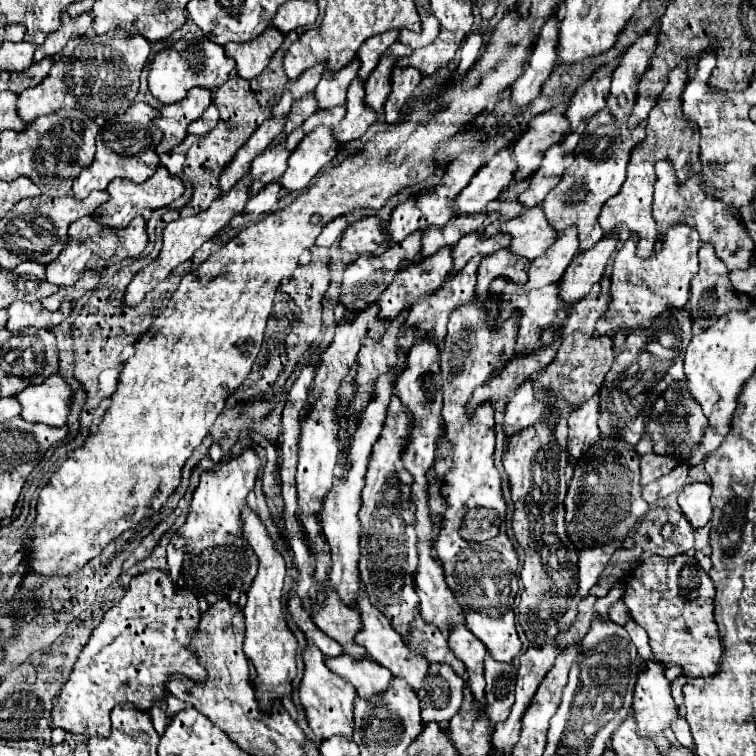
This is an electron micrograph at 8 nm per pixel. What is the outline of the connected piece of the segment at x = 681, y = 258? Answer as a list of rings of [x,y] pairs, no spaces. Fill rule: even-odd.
[[[689,223],[671,225],[659,239],[657,251],[647,259],[639,259],[635,247],[635,235],[631,235],[615,253],[611,301],[607,313],[597,321],[597,333],[613,335],[619,329],[633,331],[637,327],[649,327],[649,321],[655,315],[661,315],[667,307],[685,307],[689,301],[689,283],[697,275],[697,249],[701,247],[695,227]]]

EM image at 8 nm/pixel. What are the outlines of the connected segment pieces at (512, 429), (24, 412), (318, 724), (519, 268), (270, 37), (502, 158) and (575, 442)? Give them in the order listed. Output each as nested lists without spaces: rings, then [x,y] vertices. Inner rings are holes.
[[[533,379],[531,383],[517,387],[515,395],[505,407],[505,433],[513,435],[535,425],[543,415],[543,399],[547,399],[547,395],[551,395],[551,391],[541,391],[541,387],[535,387]]]
[[[51,375],[47,377],[43,383],[35,385],[35,387],[27,387],[27,391],[19,391],[19,395],[15,395],[19,405],[21,405],[21,417],[29,423],[45,423],[49,427],[63,427],[67,421],[67,413],[69,413],[69,399],[71,399],[71,387],[63,381],[61,375]]]
[[[307,645],[303,657],[305,657],[305,673],[301,679],[299,697],[301,697],[301,703],[305,705],[311,731],[321,739],[329,739],[333,735],[353,737],[353,733],[355,733],[353,701],[357,697],[355,687],[351,687],[351,683],[345,683],[343,679],[339,679],[339,675],[331,673],[323,661],[323,655],[313,645]]]
[[[507,249],[497,251],[495,255],[483,257],[479,271],[477,271],[477,275],[479,275],[477,295],[481,299],[487,299],[489,297],[489,283],[499,275],[507,275],[511,281],[525,285],[529,267],[531,267],[529,259],[519,259],[519,255],[507,255]]]
[[[267,27],[259,39],[251,43],[227,43],[225,55],[237,63],[237,73],[243,79],[257,77],[283,43],[283,33],[277,27]]]
[[[513,143],[501,147],[495,157],[477,171],[469,185],[455,199],[455,215],[479,213],[489,201],[499,197],[499,193],[513,181],[515,159],[511,159]]]
[[[595,393],[591,399],[587,399],[583,405],[579,405],[571,417],[569,417],[569,441],[567,441],[567,451],[573,463],[575,459],[581,457],[581,453],[591,447],[595,441],[599,441],[599,403],[601,403],[601,393]]]

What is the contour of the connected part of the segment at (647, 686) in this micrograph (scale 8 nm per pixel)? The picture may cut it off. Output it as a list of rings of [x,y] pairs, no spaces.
[[[645,661],[645,669],[639,671],[633,693],[633,715],[639,725],[639,735],[651,739],[659,747],[659,753],[665,755],[671,749],[671,741],[665,737],[665,729],[671,729],[671,723],[679,719],[679,709],[671,697],[671,681],[665,677],[665,667],[657,661]]]

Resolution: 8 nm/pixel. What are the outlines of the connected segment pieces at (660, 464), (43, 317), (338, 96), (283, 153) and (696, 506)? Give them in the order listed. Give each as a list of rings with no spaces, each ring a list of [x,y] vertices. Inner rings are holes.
[[[649,435],[641,437],[641,441],[637,443],[635,451],[641,457],[641,483],[643,485],[667,475],[677,465],[673,457],[669,457],[669,455],[655,455],[653,453],[653,445],[651,445]]]
[[[39,301],[35,303],[11,303],[9,311],[9,321],[7,321],[7,329],[11,333],[23,329],[23,327],[53,327],[57,325],[55,321],[51,321],[51,311],[43,309]]]
[[[353,59],[347,67],[343,67],[343,71],[323,73],[315,89],[315,99],[317,99],[319,109],[331,109],[337,105],[345,105],[345,93],[347,93],[349,83],[357,77],[357,69],[359,69],[359,61]]]
[[[285,143],[269,147],[259,157],[255,157],[255,161],[251,163],[251,171],[249,171],[251,179],[255,183],[261,181],[261,189],[267,183],[277,181],[283,175],[283,171],[287,169],[287,157],[289,157],[289,151],[285,149]]]
[[[693,481],[685,485],[685,489],[679,493],[681,511],[687,515],[693,527],[703,527],[711,519],[713,507],[709,497],[711,497],[711,485],[703,481]]]

